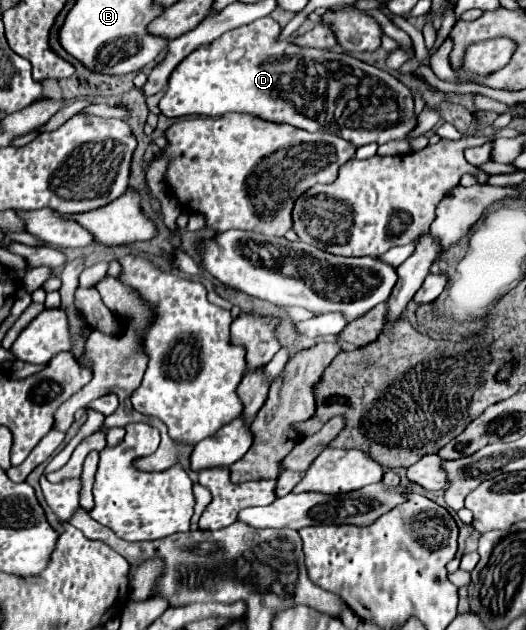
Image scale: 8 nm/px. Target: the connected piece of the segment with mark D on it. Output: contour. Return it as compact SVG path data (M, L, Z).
M259 18L247 26L235 28L219 36L213 44L201 46L191 52L181 64L171 72L167 92L159 100L159 110L167 118L181 116L223 116L227 112L251 114L259 120L291 124L307 132L329 132L341 136L343 140L363 146L363 144L385 144L389 140L407 138L415 128L417 118L413 114L413 98L407 86L403 86L395 76L369 66L349 54L339 54L331 50L299 48L289 40L277 40L281 26L273 18Z

